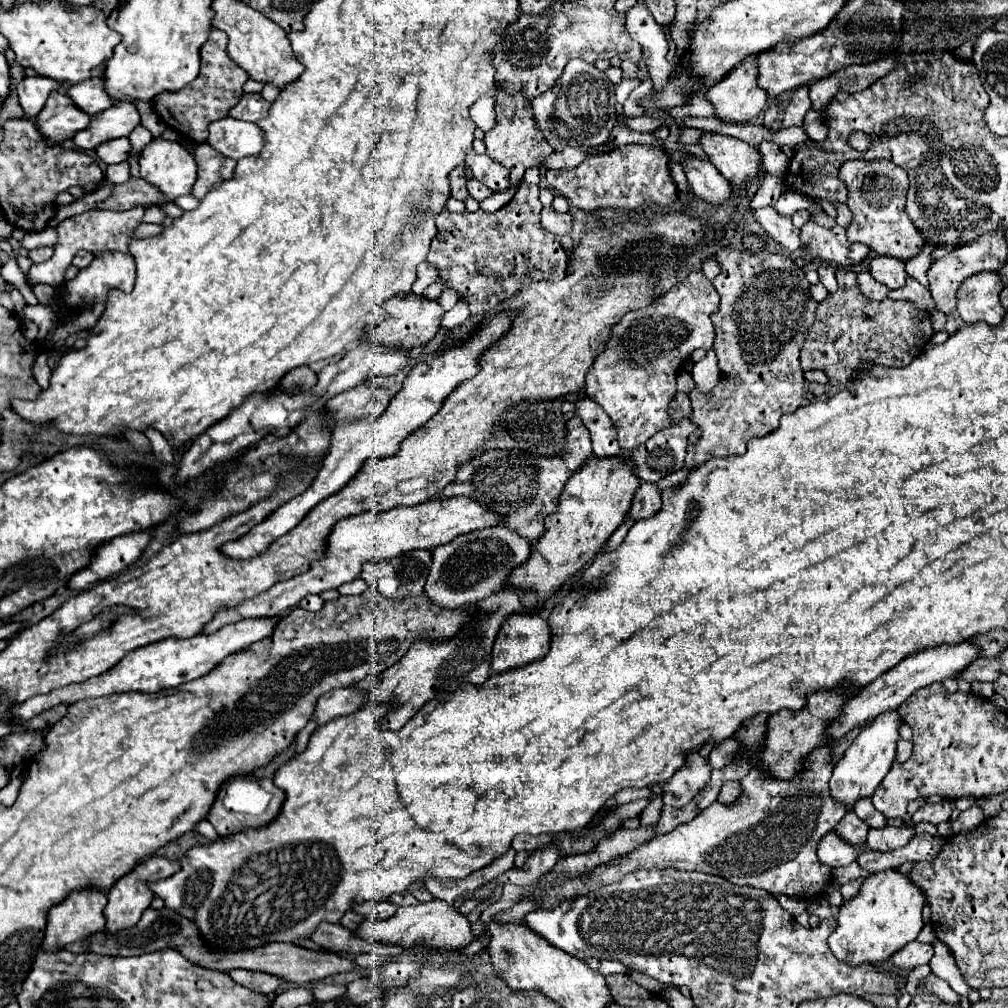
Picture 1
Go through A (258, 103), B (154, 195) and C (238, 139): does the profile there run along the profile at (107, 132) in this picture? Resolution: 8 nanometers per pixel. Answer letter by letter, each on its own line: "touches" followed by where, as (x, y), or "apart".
A: apart
B: apart
C: apart

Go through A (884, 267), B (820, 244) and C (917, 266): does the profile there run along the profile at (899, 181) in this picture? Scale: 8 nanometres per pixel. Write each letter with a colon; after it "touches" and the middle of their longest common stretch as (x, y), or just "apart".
A: touches (893, 256)
B: touches (856, 242)
C: touches (916, 254)

